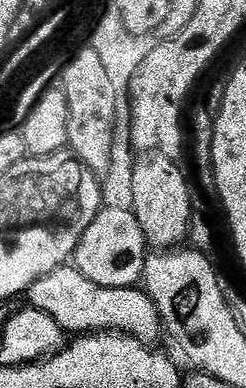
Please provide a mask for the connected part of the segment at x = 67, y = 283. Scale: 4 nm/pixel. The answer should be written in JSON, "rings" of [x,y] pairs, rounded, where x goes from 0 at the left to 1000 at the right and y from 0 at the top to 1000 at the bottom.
{"rings":[[[297,680],[264,686],[232,686],[211,701],[195,701],[195,711],[163,711],[163,722],[146,722],[122,735],[114,750],[118,786],[163,804],[195,804],[195,814],[211,814],[211,825],[228,825],[228,835],[244,835],[244,845],[280,856],[301,866],[346,866],[386,856],[476,856],[488,861],[533,861],[541,871],[561,871],[573,881],[598,887],[638,884],[642,869],[663,869],[667,843],[659,838],[659,817],[642,812],[634,784],[610,771],[606,758],[577,742],[423,742],[407,732],[374,732],[374,722],[358,722],[358,711],[341,711]]]}

